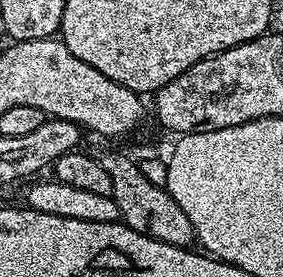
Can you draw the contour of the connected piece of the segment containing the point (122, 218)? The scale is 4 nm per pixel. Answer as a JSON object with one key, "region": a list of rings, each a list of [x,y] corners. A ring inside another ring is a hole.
{"region":[[[102,153],[98,154],[101,167],[109,171],[111,180],[111,198],[119,208],[119,221],[128,225],[133,231],[137,231],[146,237],[157,239],[161,243],[176,245],[182,249],[188,248],[195,241],[193,223],[189,223],[189,215],[181,211],[177,199],[173,199],[166,188],[154,186],[145,179],[142,174],[140,162],[123,153]]]}

